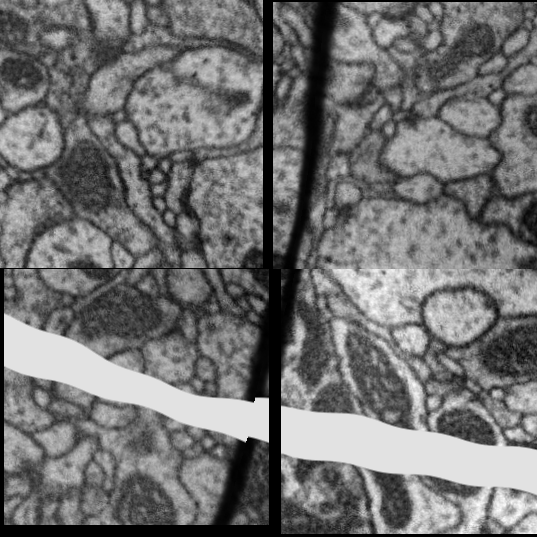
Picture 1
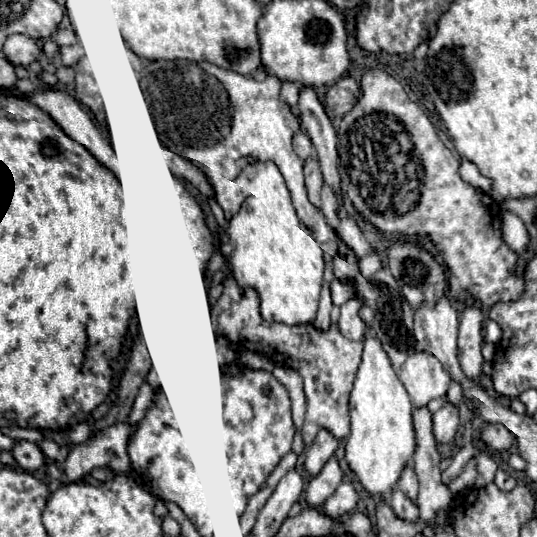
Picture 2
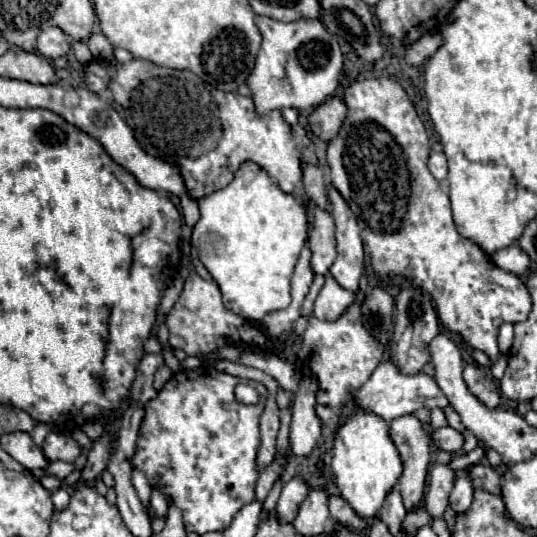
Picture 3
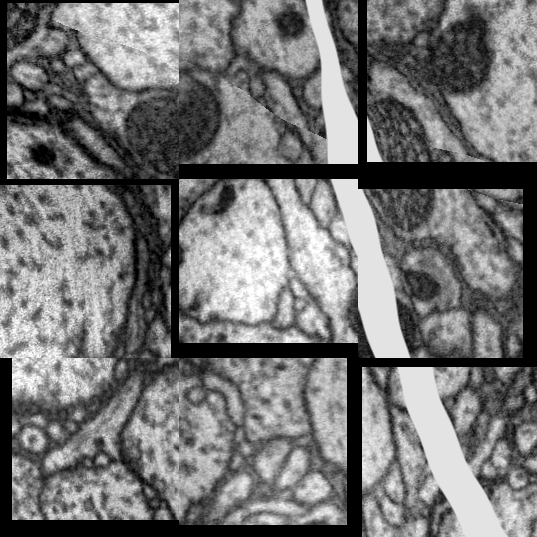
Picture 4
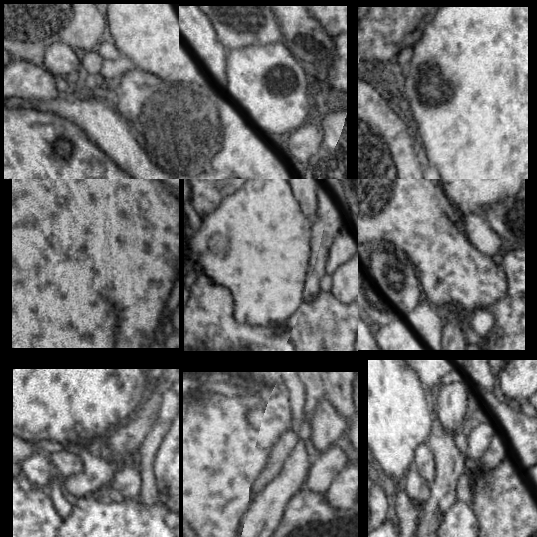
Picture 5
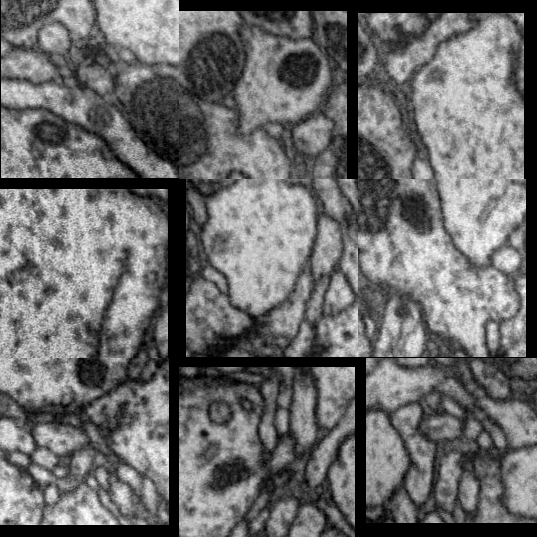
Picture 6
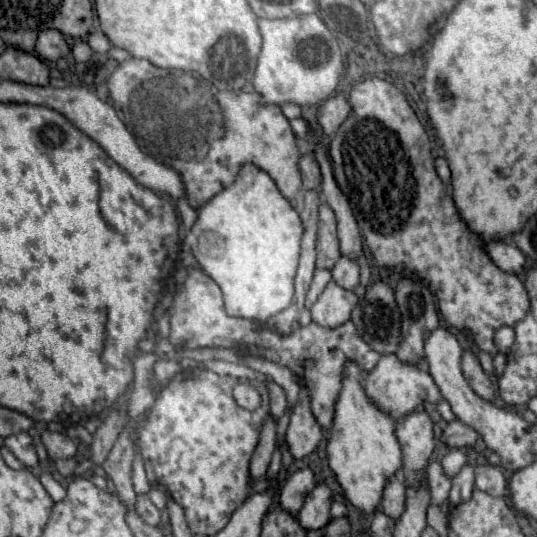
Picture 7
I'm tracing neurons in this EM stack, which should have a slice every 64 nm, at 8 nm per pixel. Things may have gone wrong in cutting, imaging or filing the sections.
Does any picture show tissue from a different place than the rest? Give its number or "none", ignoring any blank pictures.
1

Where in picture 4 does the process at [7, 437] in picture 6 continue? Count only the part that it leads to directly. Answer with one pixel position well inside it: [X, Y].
[34, 441]

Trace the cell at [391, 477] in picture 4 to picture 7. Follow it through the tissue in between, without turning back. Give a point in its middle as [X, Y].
[394, 501]

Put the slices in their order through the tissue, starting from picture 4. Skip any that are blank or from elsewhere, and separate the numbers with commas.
4, 2, 5, 7, 3, 6

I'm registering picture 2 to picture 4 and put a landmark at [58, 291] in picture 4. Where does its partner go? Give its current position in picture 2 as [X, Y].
[62, 288]

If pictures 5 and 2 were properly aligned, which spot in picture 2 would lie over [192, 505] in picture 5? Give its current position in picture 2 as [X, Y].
[183, 492]

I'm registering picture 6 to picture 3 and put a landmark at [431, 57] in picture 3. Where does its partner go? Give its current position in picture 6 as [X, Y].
[417, 69]

